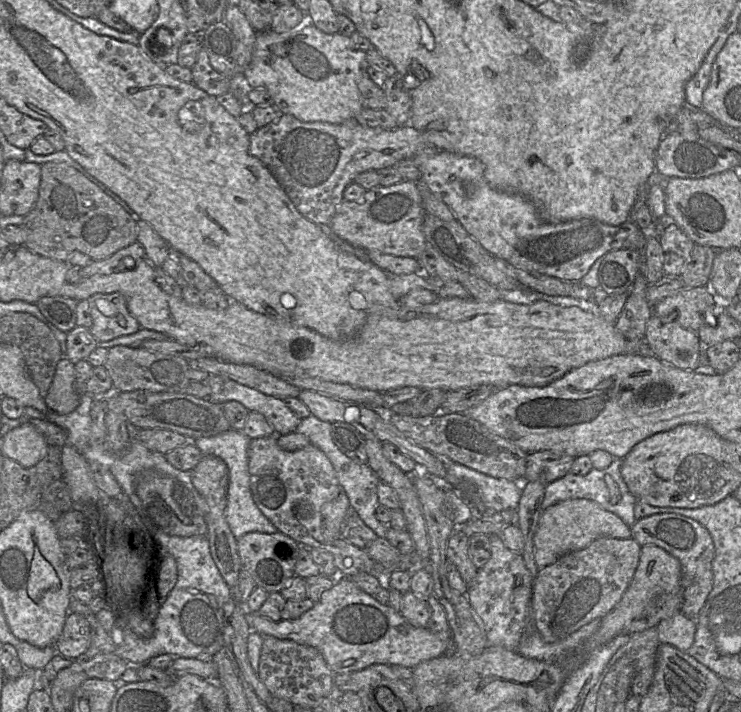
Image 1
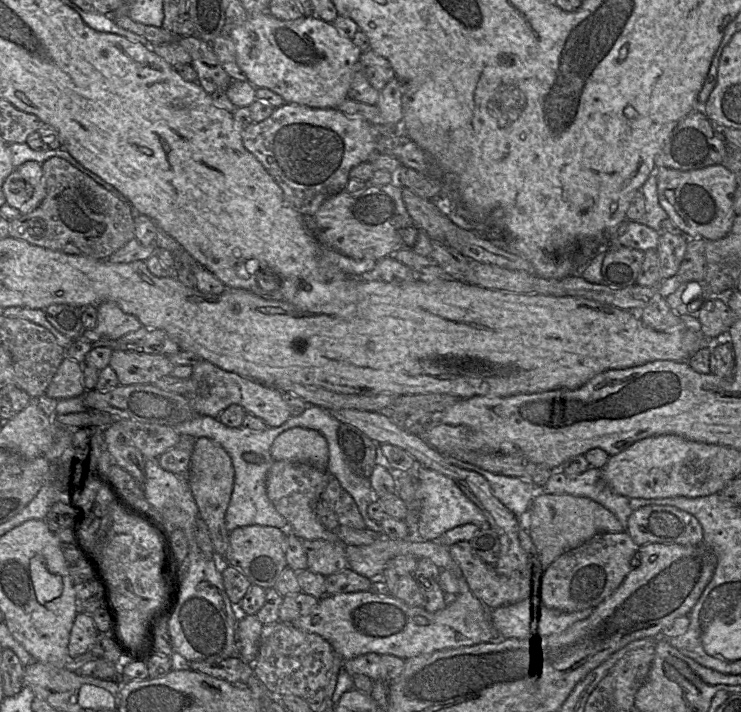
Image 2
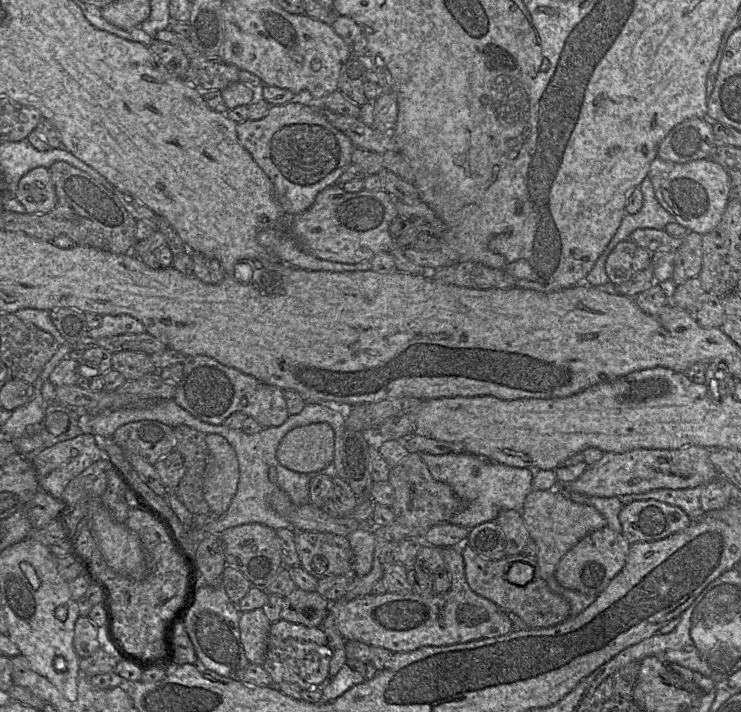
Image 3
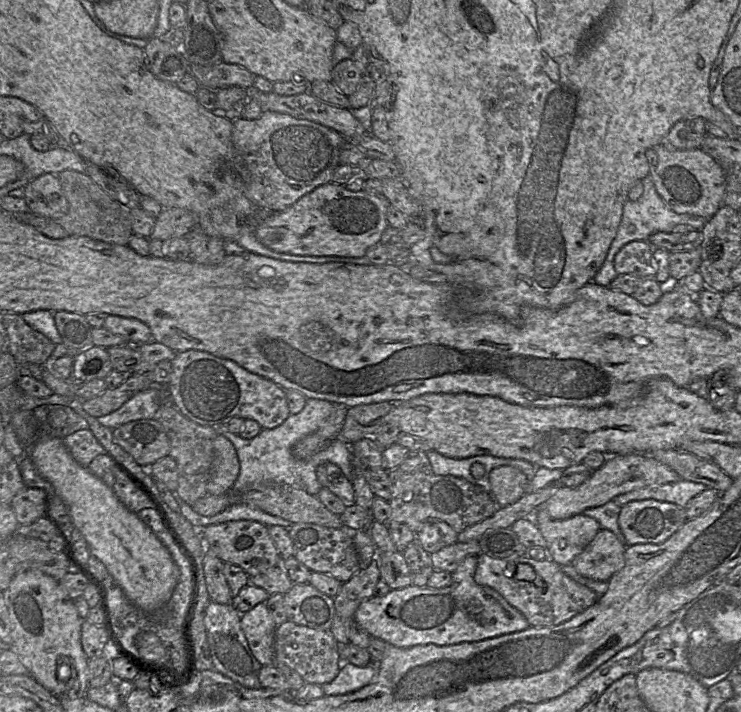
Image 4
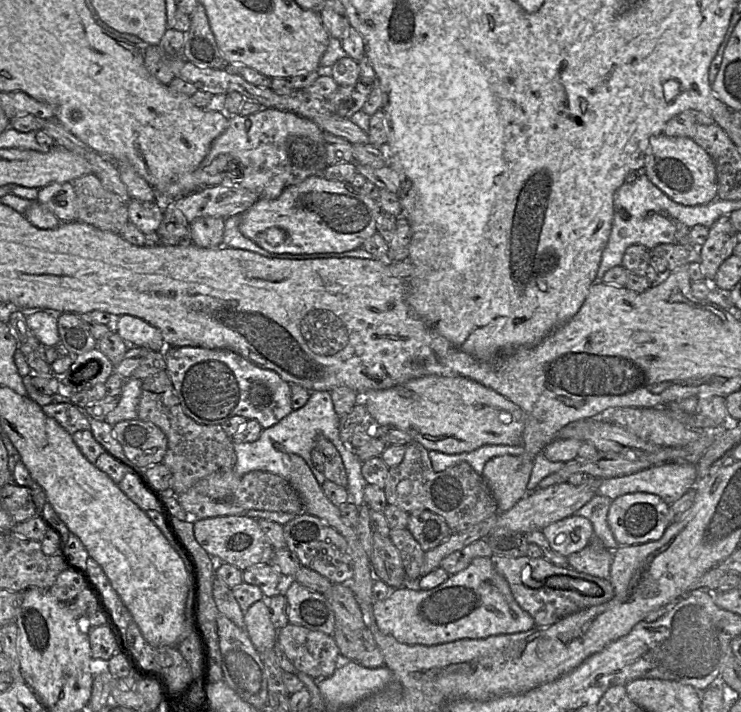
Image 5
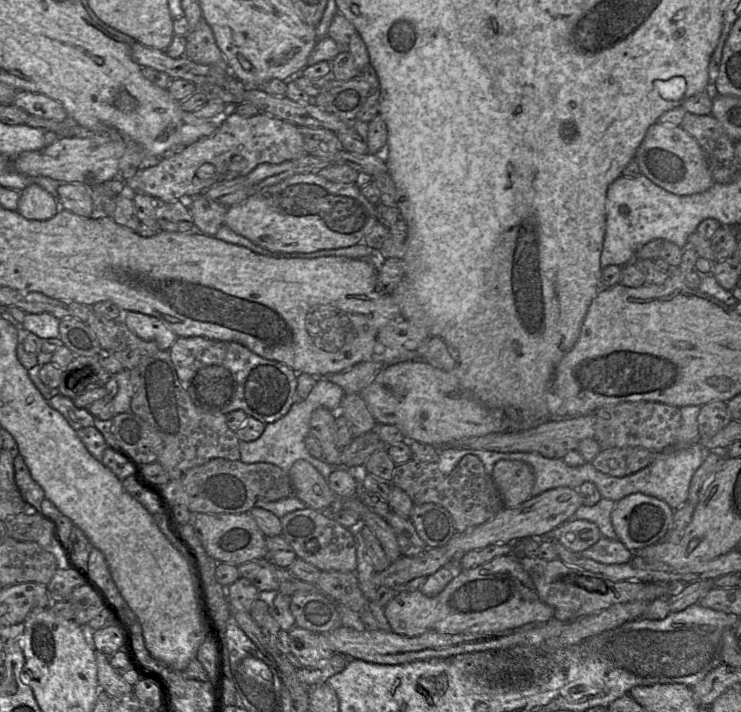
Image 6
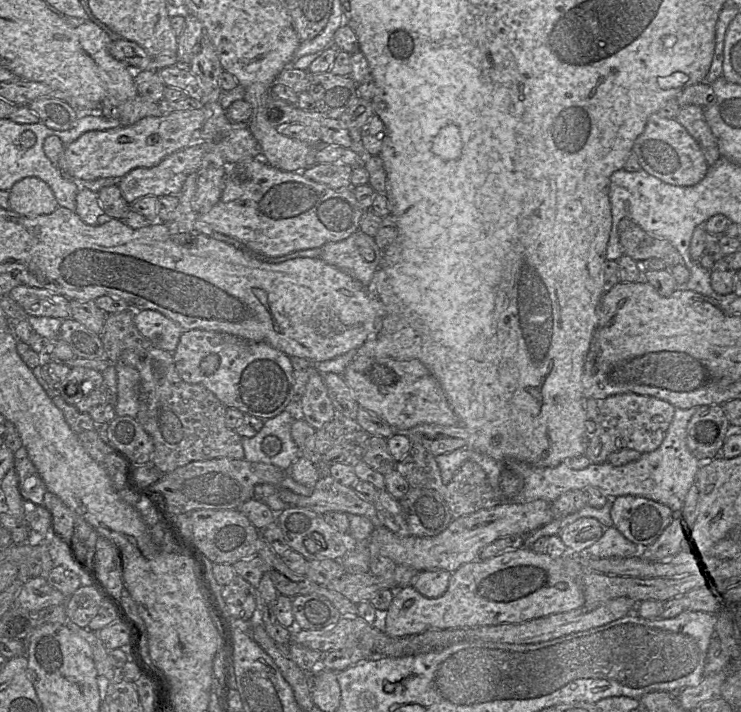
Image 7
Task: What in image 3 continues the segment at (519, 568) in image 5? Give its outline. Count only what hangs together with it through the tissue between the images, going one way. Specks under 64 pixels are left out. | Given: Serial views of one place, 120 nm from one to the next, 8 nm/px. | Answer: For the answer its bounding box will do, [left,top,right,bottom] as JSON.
[460,544,570,627]

